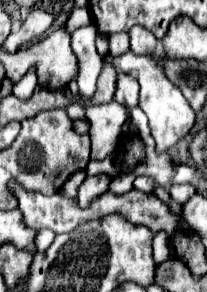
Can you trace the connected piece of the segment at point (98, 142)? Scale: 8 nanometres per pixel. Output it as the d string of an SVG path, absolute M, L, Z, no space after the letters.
M114 100L110 104L90 104L82 110L86 118L92 122L90 159L102 160L116 150L122 126L130 118L130 112L116 104Z

